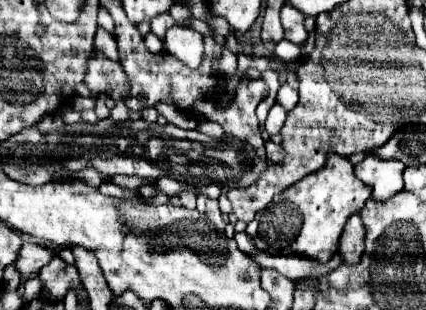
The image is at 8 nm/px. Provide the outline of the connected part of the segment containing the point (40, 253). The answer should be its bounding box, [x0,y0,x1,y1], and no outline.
[17,243,57,279]

